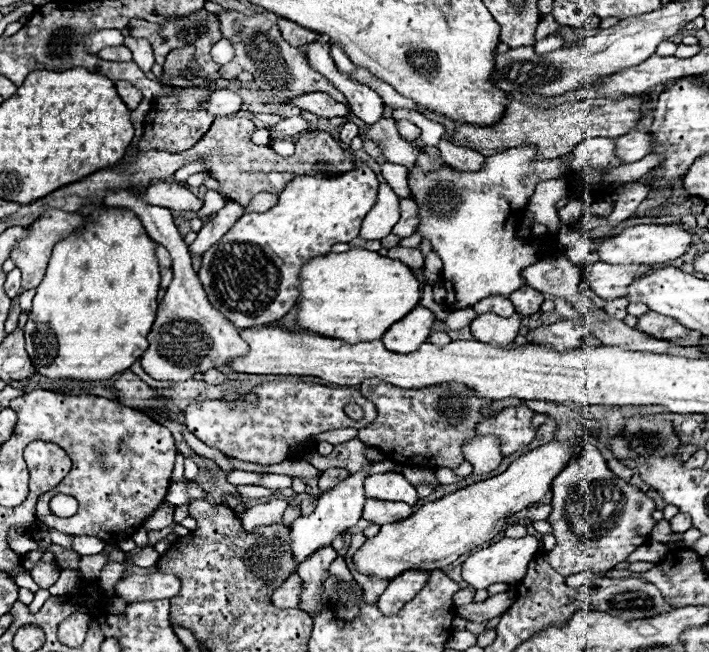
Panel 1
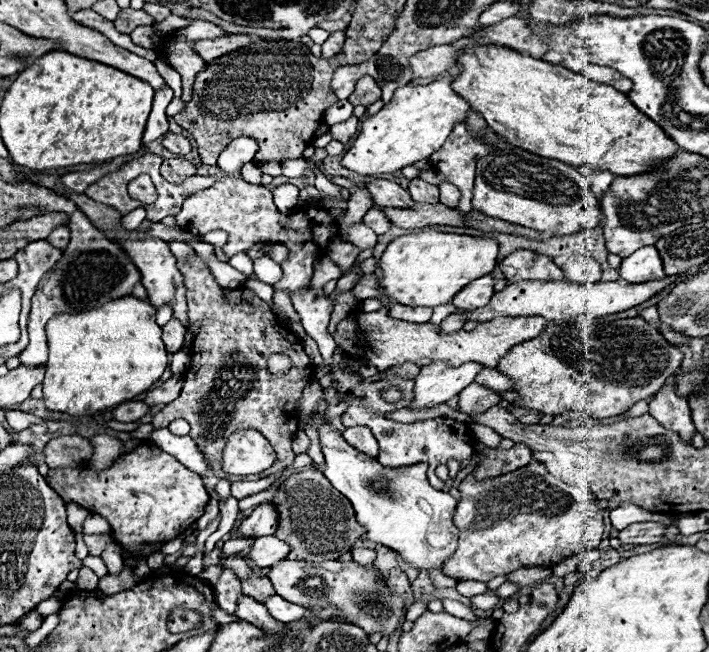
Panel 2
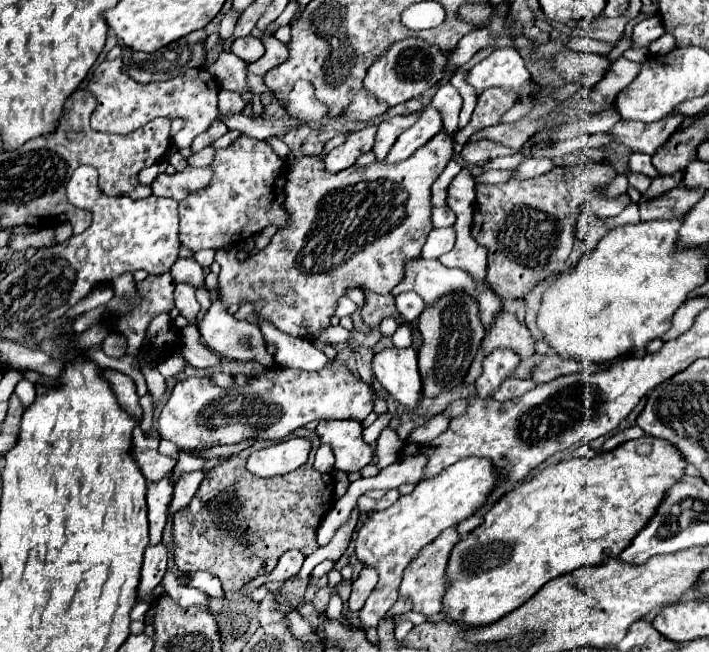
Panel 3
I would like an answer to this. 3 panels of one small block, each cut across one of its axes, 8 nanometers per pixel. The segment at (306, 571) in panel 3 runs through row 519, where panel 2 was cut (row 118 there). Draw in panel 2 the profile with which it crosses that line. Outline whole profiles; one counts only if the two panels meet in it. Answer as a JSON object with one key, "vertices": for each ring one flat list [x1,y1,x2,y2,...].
{"vertices":[[352,116,352,118,348,118,346,122,340,122,340,124,330,126,328,132,332,134,334,140,338,140,338,142,342,142,342,144,348,144,350,138,356,134,356,128,358,128,358,118]]}

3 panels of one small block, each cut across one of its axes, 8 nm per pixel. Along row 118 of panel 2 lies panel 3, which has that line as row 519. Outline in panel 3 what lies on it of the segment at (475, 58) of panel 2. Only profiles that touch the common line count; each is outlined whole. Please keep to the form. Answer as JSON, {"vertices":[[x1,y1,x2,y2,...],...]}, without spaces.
{"vertices":[[642,436,642,438,636,438,636,440,628,440,626,444,620,444,612,452,600,452,594,458,570,458,570,460,564,460,564,462,560,462,556,466,548,466,542,472,538,472,532,480,518,484,514,490,504,494,494,504,492,510,486,512,484,524,478,526,474,532,470,532,452,550,452,556,450,556,450,562,448,562,448,570,446,570,448,580,450,580,450,588,444,594,444,608,446,608,444,612,446,612,446,616,450,620,454,620,454,622,464,622,466,626,486,626,490,622,500,620,508,612,516,610,524,602,528,602,546,582,550,582,550,580,554,580,554,578,558,578,562,574,568,574,568,572,572,572,576,568,598,566,598,564,602,564,602,562,606,562,610,558,616,558,630,544,630,538,634,538,634,534,638,534,638,530,642,530,642,526,646,526,646,522,650,522,650,514,654,514,654,510,658,508,658,502,662,502,662,494,666,494,666,490,670,490,670,486,674,482,682,480,684,468,686,468,686,460,682,458,682,452,676,446,672,446,670,442,666,442,662,438]]}

